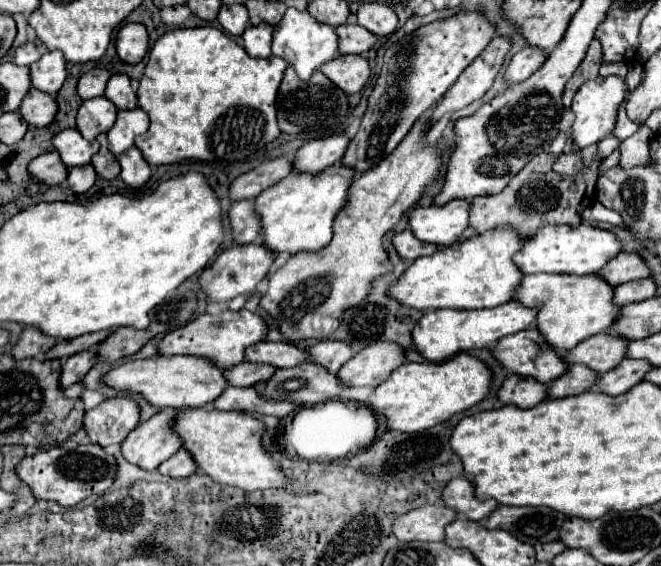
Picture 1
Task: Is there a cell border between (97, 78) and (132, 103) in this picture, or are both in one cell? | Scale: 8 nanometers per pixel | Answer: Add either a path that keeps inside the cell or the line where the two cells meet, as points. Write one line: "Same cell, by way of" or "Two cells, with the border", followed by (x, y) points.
Two cells, with the border (104, 95), (105, 88), (107, 87), (108, 81), (110, 80), (111, 74), (113, 72)

